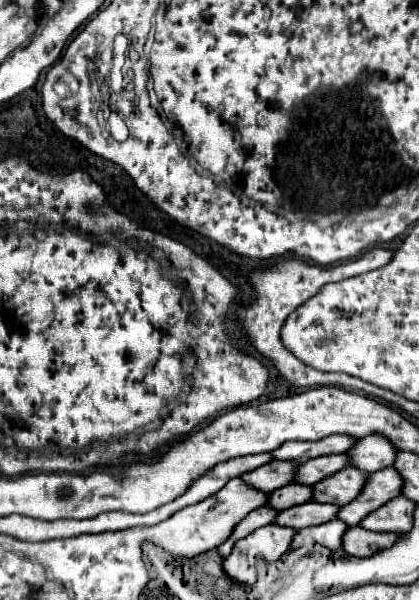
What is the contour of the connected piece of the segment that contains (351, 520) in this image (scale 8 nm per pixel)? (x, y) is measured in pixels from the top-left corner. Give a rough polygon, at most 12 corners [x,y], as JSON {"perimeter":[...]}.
{"perimeter":[[393,466],[369,474],[363,492],[341,506],[339,520],[355,526],[403,494]]}

